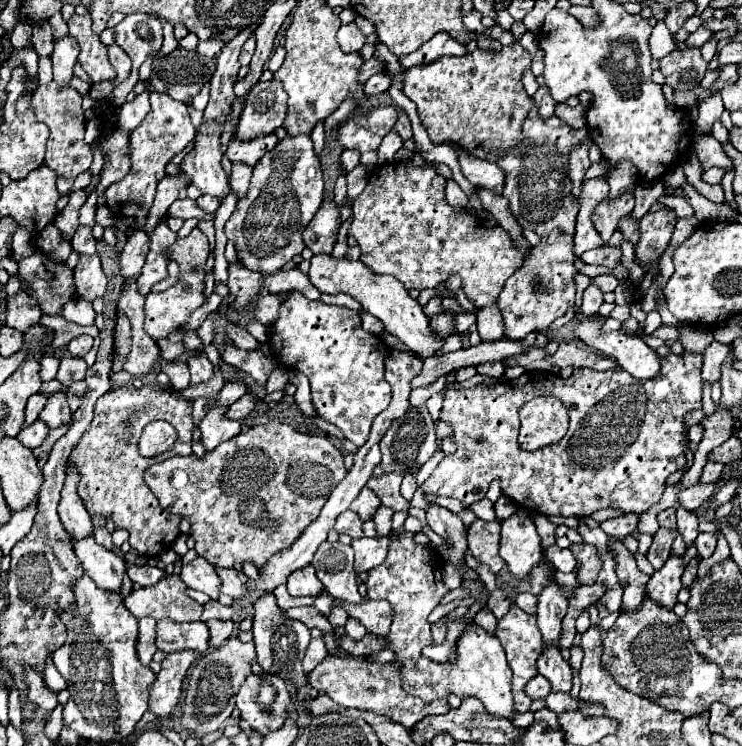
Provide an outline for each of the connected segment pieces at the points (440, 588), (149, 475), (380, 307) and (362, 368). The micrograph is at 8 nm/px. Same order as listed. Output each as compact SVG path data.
M403 529L391 535L389 553L385 561L369 571L367 579L367 597L369 599L385 599L391 603L395 615L391 621L391 631L387 635L387 649L395 653L393 663L401 669L403 689L423 701L447 699L449 693L459 699L475 697L485 709L497 717L511 719L513 711L513 695L511 695L511 673L509 663L505 659L505 651L495 635L487 633L479 625L469 625L463 635L457 639L457 657L439 665L421 655L421 649L431 645L431 625L427 615L439 605L439 601L447 595L447 587L443 581L445 561L437 551L429 551L425 545L417 545L413 535L407 537Z
M269 421L267 425L249 427L245 433L217 445L217 449L205 453L201 459L191 453L187 457L177 455L163 463L155 463L145 471L145 483L159 499L161 507L189 519L191 523L191 537L197 539L197 549L190 549L182 557L183 564L199 555L217 567L233 567L235 561L253 561L261 567L269 557L293 545L305 527L317 519L329 493L341 483L345 473L347 469L341 451L325 435L307 435L285 423Z
M319 253L319 255L313 255L313 259L311 259L309 279L311 279L313 287L319 289L321 293L331 293L331 295L347 293L347 295L351 295L355 301L361 303L361 307L367 313L371 313L373 317L377 317L385 325L387 333L395 335L411 351L415 351L423 357L431 357L443 345L443 341L439 341L435 337L435 333L429 329L429 317L423 313L421 305L409 297L407 289L395 277L377 275L361 261L335 259L333 255Z
M293 291L289 295L289 299L279 307L279 319L269 327L269 345L273 349L273 359L287 365L289 369L293 367L309 379L313 405L317 413L325 421L339 427L345 433L345 437L353 441L357 447L365 445L375 415L387 409L391 401L391 387L383 379L383 361L387 355L387 347L381 347L379 343L383 343L381 337L363 331L359 313L345 307L325 305L323 301L309 301L299 291Z

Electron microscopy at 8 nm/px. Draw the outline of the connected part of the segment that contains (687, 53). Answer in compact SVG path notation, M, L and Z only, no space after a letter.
M675 49L659 59L659 69L665 75L665 83L675 91L689 91L703 81L707 63L699 49Z

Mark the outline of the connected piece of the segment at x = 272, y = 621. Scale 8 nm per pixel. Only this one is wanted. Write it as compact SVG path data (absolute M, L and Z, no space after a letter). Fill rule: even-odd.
M265 593L261 599L253 603L255 615L253 615L253 641L255 641L255 651L257 651L257 663L261 665L263 671L273 673L283 679L291 679L295 685L303 687L307 683L307 675L301 669L301 661L305 655L305 649L309 645L311 633L309 629L295 619L289 619L275 603L273 593ZM299 659L299 671L295 671L295 663Z

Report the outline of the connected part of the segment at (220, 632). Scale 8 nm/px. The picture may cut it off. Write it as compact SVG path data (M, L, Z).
M211 619L207 621L209 627L209 645L211 647L219 647L223 645L231 635L233 635L233 621L221 621L221 619Z

